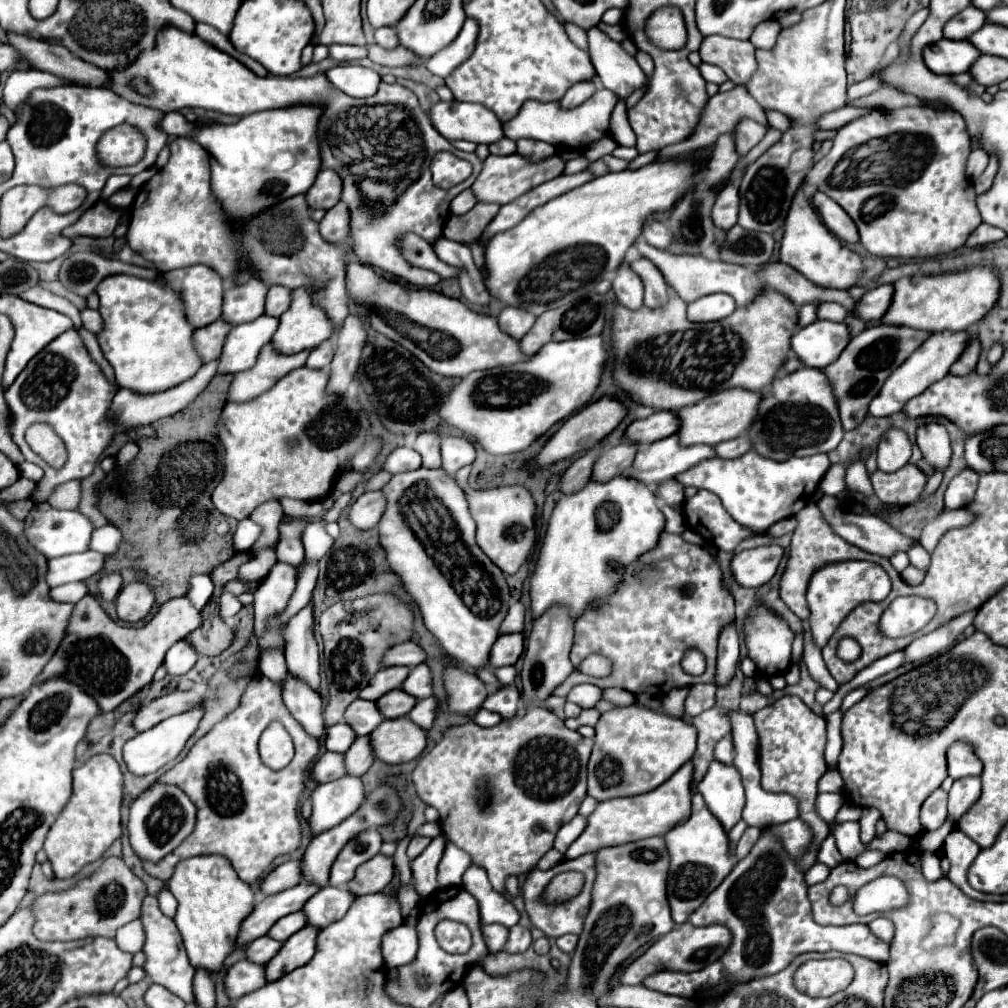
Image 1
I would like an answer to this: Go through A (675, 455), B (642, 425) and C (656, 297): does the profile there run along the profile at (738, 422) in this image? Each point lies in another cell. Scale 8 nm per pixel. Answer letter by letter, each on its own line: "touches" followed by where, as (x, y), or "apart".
A: touches (692, 444)
B: touches (680, 422)
C: apart

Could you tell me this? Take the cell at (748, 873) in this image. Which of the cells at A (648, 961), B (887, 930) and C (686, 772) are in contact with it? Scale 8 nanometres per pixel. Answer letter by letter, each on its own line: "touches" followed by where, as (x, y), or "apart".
A: touches (704, 966)
B: touches (877, 936)
C: apart

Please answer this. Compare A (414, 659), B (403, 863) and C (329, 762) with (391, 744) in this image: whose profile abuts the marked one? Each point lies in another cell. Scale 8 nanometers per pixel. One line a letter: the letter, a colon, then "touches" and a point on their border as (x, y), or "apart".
A: apart
B: apart
C: apart

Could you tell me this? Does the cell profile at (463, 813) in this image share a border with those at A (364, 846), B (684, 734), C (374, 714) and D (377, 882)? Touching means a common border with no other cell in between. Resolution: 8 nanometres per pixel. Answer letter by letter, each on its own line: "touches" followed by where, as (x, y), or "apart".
A: apart
B: touches (587, 765)
C: apart
D: apart

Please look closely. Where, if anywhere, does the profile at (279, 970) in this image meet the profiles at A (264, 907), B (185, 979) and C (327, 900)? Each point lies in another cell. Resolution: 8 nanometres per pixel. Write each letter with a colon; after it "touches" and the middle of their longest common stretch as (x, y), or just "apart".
A: apart
B: apart
C: touches (314, 926)

